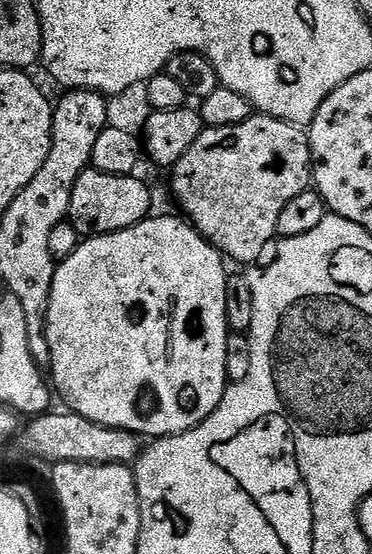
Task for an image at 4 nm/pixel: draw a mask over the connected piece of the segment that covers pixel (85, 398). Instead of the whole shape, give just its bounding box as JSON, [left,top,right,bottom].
[48,215,230,438]

